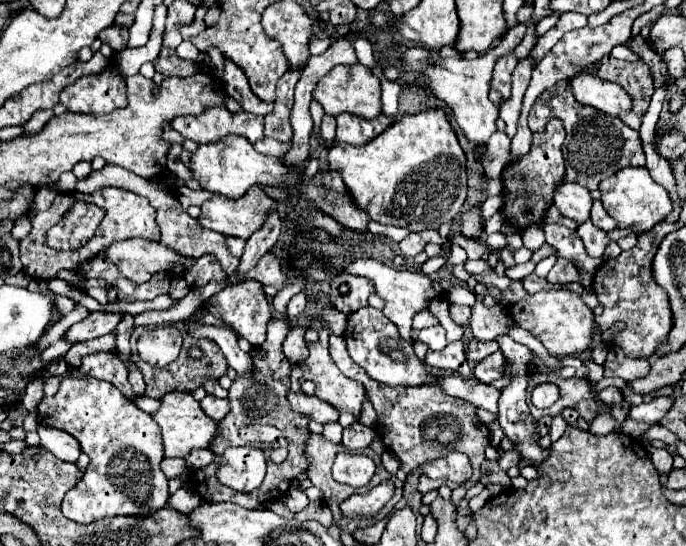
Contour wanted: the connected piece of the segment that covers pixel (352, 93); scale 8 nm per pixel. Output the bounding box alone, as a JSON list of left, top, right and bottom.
[313,64,381,118]

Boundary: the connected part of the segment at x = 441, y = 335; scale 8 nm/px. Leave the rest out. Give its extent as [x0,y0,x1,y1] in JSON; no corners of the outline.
[419,326,447,350]

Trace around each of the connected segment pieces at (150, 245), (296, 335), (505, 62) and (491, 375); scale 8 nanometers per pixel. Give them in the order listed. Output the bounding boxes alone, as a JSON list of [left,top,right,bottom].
[[107,238,195,282],[283,326,307,364],[491,52,517,100],[473,350,505,384]]

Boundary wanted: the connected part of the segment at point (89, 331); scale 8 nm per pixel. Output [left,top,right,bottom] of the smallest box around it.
[65,312,123,342]

